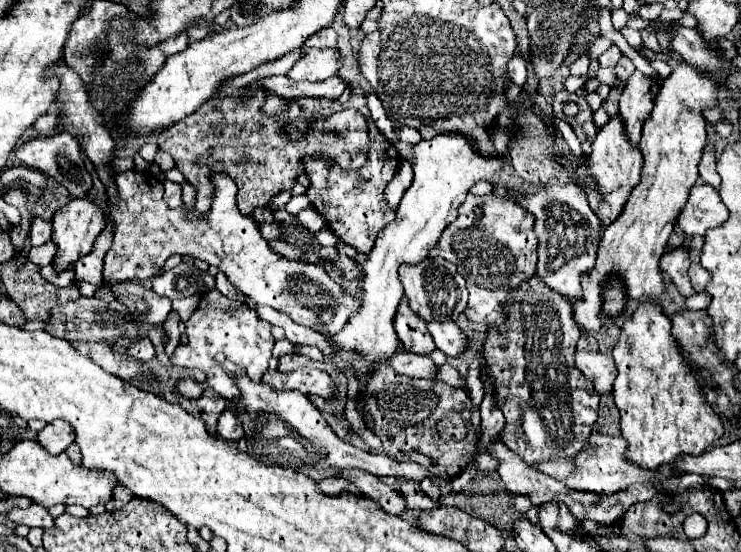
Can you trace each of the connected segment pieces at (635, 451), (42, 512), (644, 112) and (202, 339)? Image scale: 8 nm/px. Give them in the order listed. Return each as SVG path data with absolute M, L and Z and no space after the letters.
M640 304L632 318L624 322L612 352L618 368L612 394L620 410L622 436L628 442L626 460L646 470L674 464L686 454L704 454L724 434L720 416L710 408L702 388L684 364L670 328L672 322L660 306Z
M32 504L30 508L22 510L22 508L12 508L8 512L8 518L14 524L26 524L26 526L38 526L42 530L50 530L50 526L54 524L54 518L48 514L48 510L40 504Z
M634 72L626 88L620 96L618 104L618 116L624 122L624 132L628 134L628 140L632 146L638 146L640 132L644 122L648 120L648 114L652 112L652 98L650 98L650 78L646 78L642 72Z
M212 290L202 296L196 312L186 322L186 332L190 338L188 346L182 346L182 348L178 346L170 362L184 368L200 368L208 378L206 386L212 386L228 402L234 402L234 398L240 398L240 390L236 386L236 380L224 374L224 370L218 366L216 354L222 352L228 360L240 364L254 382L260 382L262 374L268 368L268 360L272 358L274 336L270 330L272 326L268 322L258 320L258 316L244 302L230 300L222 296L218 290Z

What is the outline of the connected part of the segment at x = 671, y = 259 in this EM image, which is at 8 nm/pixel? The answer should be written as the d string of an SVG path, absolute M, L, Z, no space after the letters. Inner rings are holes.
M688 246L678 248L674 252L668 252L662 256L660 260L660 268L672 278L674 286L678 288L678 292L684 298L694 296L696 292L690 286L690 278L688 278L688 266L690 266L690 258L688 258Z

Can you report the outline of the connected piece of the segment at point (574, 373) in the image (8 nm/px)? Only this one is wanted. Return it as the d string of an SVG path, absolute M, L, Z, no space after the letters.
M536 276L534 288L520 286L512 294L512 302L506 310L506 322L490 328L484 344L494 400L506 418L502 442L526 464L554 456L570 460L586 446L600 402L592 382L574 364L580 328L572 318L572 306L566 298L542 286Z

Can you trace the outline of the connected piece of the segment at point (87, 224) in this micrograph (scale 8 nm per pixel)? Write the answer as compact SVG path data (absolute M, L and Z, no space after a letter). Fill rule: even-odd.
M86 160L86 166L88 170L92 172L94 176L94 188L92 188L92 198L94 200L80 200L80 198L72 198L66 206L62 206L60 210L56 210L54 218L52 218L52 242L56 244L56 254L54 254L54 260L52 260L52 266L56 272L62 272L62 270L70 270L74 268L76 260L80 260L82 256L90 254L92 250L92 244L96 240L96 236L104 230L104 214L102 214L102 204L108 204L108 198L106 198L106 188L104 184L100 182L100 178L94 174L94 166Z

